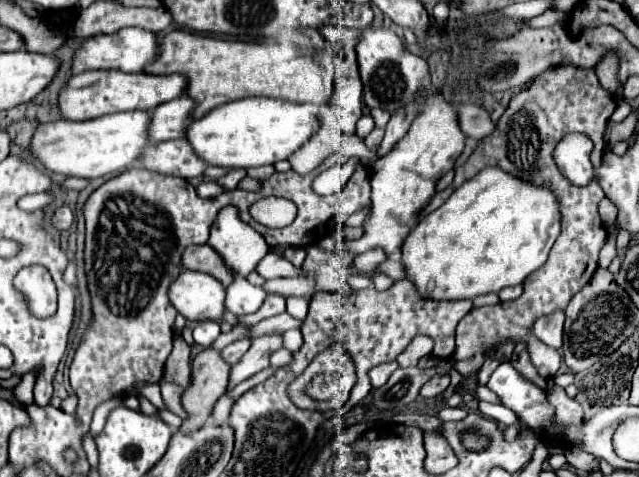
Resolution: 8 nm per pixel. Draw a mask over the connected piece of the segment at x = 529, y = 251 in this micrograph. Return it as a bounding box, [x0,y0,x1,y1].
[402,166,560,300]

